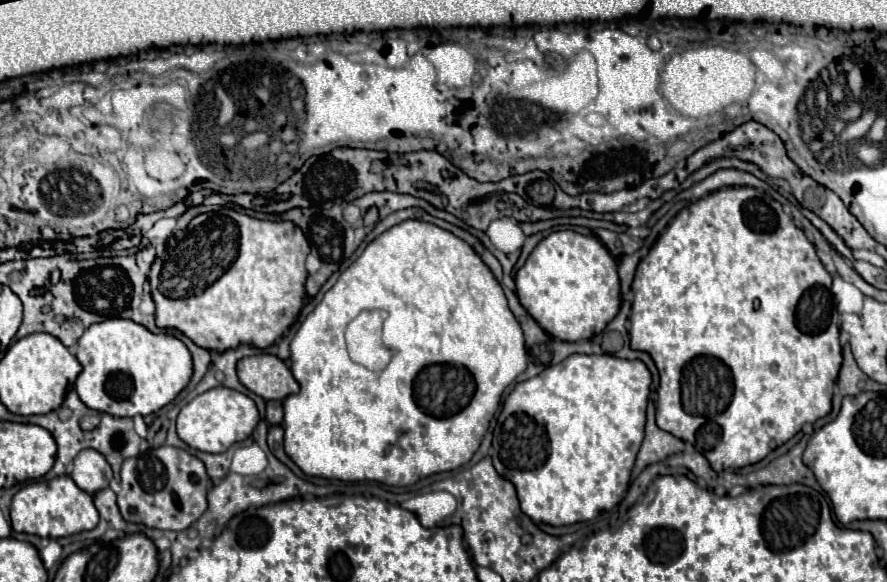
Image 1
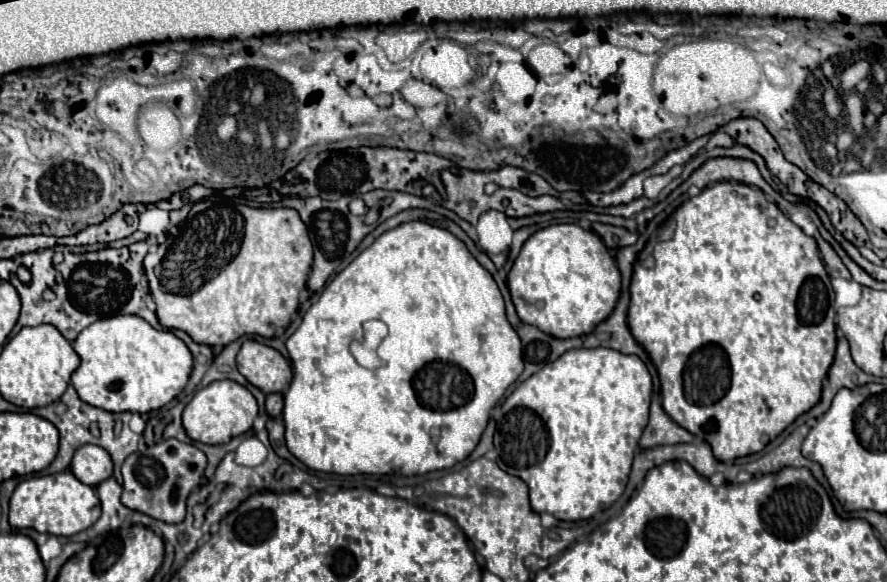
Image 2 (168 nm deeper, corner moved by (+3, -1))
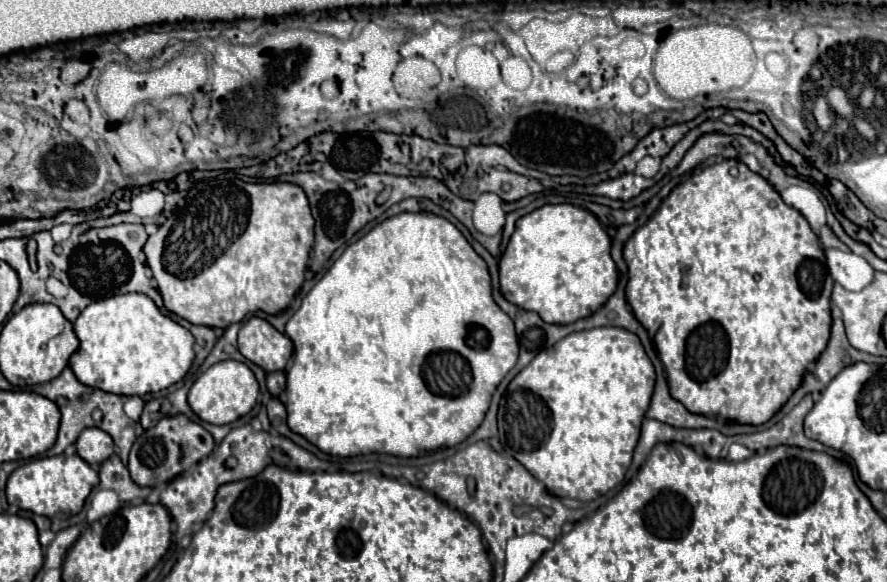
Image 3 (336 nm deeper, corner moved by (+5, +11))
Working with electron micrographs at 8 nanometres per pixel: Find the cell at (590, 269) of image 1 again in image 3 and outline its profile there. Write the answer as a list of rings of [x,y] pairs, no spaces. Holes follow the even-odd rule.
[[[571,203],[561,205],[543,205],[515,223],[515,233],[511,235],[507,249],[499,261],[499,283],[501,295],[527,311],[535,311],[547,323],[573,323],[577,319],[589,317],[595,313],[615,291],[619,272],[615,261],[611,259],[611,241],[601,223],[587,209],[575,207]]]

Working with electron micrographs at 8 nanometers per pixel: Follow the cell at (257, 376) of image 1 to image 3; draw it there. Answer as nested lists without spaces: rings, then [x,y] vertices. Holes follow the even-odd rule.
[[[251,317],[239,329],[239,351],[267,373],[285,369],[293,355],[293,341],[279,333],[269,321]]]

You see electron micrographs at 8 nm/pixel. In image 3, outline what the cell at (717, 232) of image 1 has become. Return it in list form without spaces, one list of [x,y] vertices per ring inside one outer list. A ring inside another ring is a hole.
[[[717,159],[709,165],[695,171],[687,181],[679,183],[661,203],[661,207],[655,211],[655,215],[639,227],[627,241],[627,267],[629,267],[629,283],[625,289],[627,301],[635,313],[635,317],[641,321],[641,325],[649,331],[653,337],[653,343],[657,347],[659,359],[665,365],[671,397],[681,401],[687,411],[701,413],[707,417],[719,415],[725,419],[733,419],[737,423],[753,423],[761,425],[769,421],[791,397],[791,393],[799,387],[807,365],[813,363],[829,341],[829,329],[831,329],[831,289],[833,279],[829,275],[825,253],[819,247],[819,237],[811,231],[807,219],[793,207],[789,207],[781,195],[775,191],[775,187],[765,181],[759,173],[753,173],[743,165],[743,161],[737,159]]]

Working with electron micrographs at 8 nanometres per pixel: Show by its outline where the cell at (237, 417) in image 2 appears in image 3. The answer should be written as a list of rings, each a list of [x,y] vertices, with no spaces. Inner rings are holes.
[[[219,361],[215,365],[211,365],[189,389],[189,405],[191,409],[209,423],[215,425],[227,425],[237,421],[239,417],[247,415],[255,403],[257,403],[257,395],[259,395],[259,383],[253,375],[253,371],[241,363],[241,361]]]

